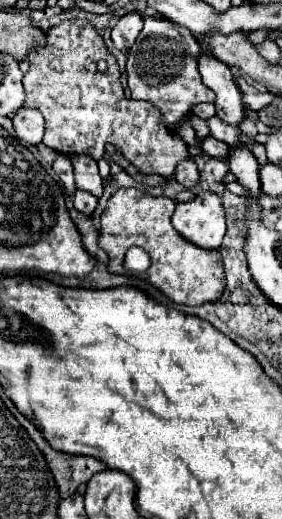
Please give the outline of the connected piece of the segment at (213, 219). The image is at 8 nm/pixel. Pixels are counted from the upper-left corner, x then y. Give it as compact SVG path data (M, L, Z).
M204 191L186 203L176 203L172 225L198 247L220 249L226 233L222 199L216 193Z

